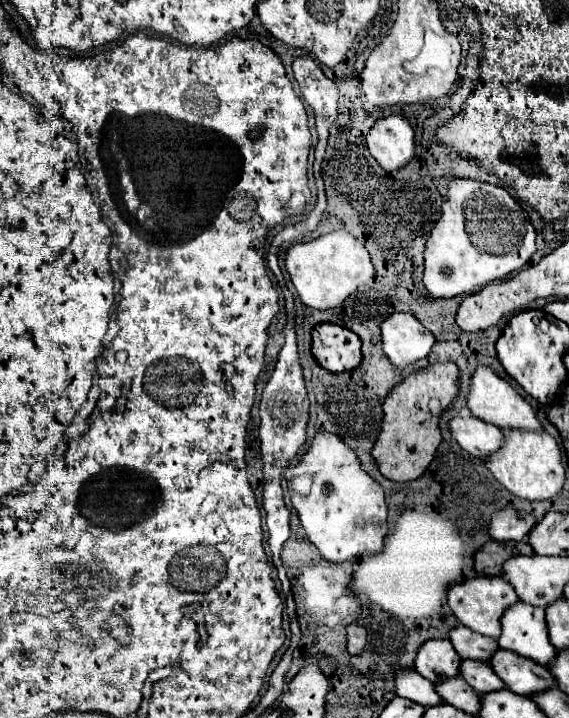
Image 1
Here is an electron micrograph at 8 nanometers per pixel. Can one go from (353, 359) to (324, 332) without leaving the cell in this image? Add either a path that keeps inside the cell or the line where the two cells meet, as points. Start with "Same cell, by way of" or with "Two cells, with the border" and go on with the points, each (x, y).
Same cell, by way of (342, 350)

